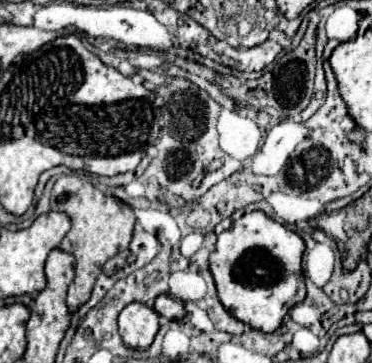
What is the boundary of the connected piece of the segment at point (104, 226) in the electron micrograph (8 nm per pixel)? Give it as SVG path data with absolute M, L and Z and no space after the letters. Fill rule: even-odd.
M63 175L55 181L51 191L51 207L67 213L71 219L71 229L61 241L59 249L73 253L73 257L77 259L75 279L69 285L69 293L67 293L67 307L73 313L83 303L89 301L95 279L103 263L129 245L135 225L135 215L127 203L117 203L111 197L105 197L89 181L79 179L79 175Z

